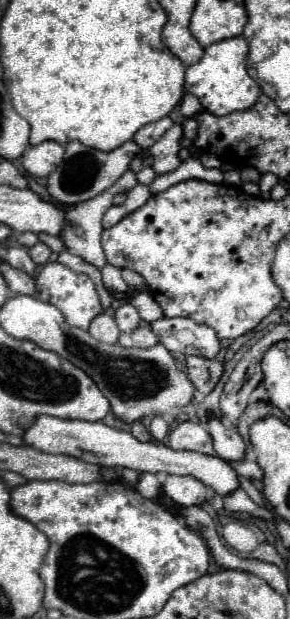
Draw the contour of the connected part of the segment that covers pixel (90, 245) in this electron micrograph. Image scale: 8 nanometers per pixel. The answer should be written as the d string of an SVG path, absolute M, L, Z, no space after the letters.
M129 169L127 173L123 173L123 177L113 187L99 193L99 197L93 197L91 201L83 201L83 203L77 203L77 205L63 205L63 209L67 209L67 225L63 225L63 233L59 233L59 239L63 241L65 249L73 255L83 257L85 261L89 261L91 265L101 269L107 263L103 247L101 247L101 233L103 233L101 219L103 219L105 211L113 205L113 197L119 195L119 193L127 193L135 185L137 185L137 175Z

